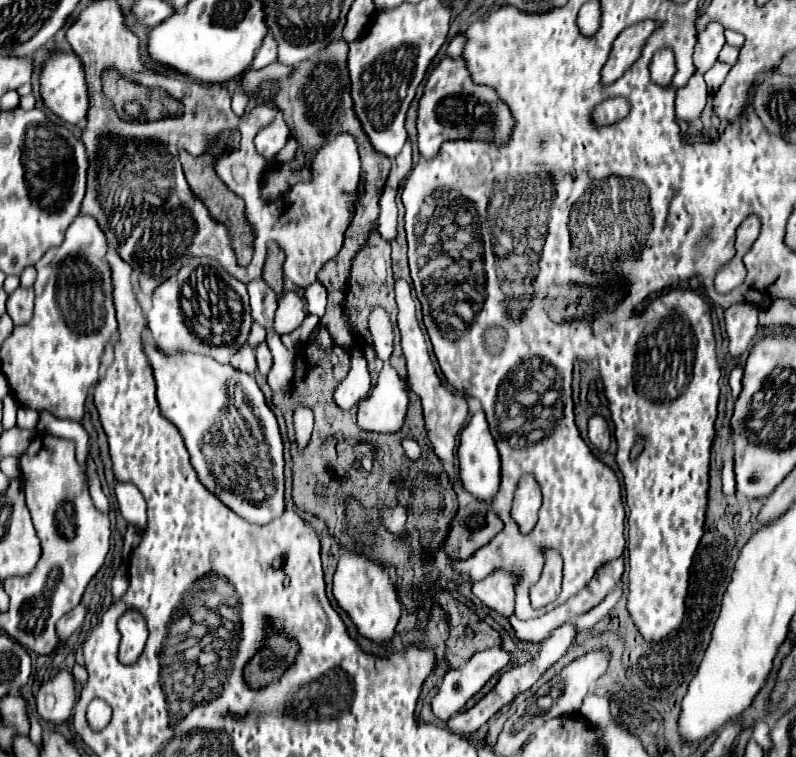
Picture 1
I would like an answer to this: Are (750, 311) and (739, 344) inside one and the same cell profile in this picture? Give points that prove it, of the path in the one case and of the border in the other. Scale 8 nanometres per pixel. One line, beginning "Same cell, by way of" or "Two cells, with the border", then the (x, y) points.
Same cell, by way of (740, 344)

